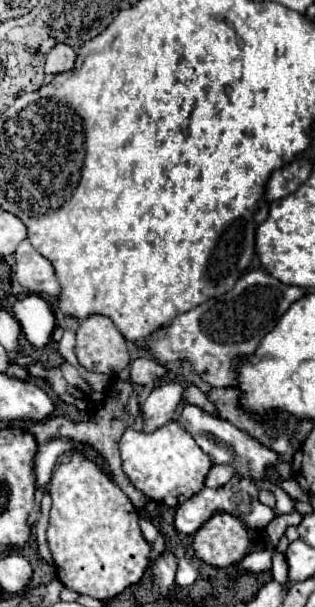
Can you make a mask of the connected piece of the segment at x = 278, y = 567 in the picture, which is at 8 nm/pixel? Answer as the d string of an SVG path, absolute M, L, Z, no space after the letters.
M273 549L273 579L279 581L279 583L287 583L285 577L287 577L287 561L285 561L285 555L277 549Z

